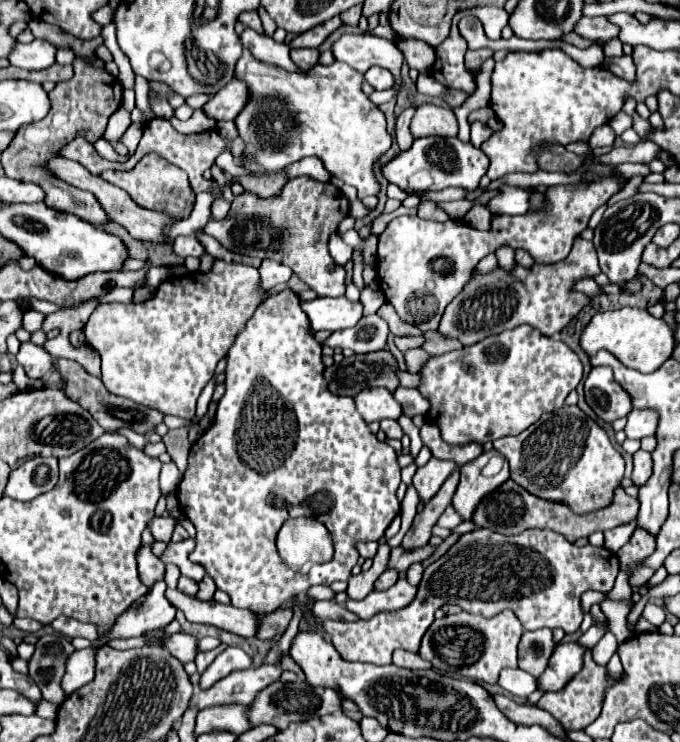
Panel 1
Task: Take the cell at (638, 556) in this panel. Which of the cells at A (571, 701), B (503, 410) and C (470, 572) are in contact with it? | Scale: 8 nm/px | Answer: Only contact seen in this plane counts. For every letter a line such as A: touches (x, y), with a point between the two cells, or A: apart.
A: apart
B: apart
C: touches (618, 559)

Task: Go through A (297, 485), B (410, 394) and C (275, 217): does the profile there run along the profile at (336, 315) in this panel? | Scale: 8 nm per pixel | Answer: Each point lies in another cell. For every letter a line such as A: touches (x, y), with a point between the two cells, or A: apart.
A: touches (306, 315)
B: apart
C: touches (331, 296)

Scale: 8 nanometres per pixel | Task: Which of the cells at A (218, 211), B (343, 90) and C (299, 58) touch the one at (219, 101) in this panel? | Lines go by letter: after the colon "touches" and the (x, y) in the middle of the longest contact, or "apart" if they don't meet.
A: apart
B: touches (249, 94)
C: apart

